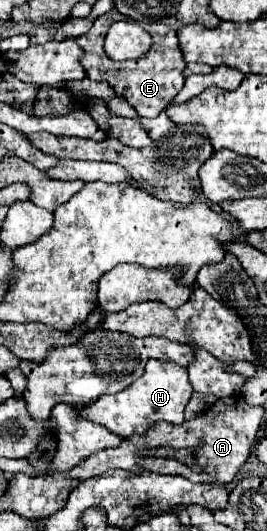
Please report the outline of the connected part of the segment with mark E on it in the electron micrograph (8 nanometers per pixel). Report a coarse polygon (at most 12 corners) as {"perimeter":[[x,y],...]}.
{"perimeter":[[112,20],[76,38],[90,80],[108,82],[154,118],[184,86],[176,31],[143,22],[152,48],[140,60],[104,52]]}

